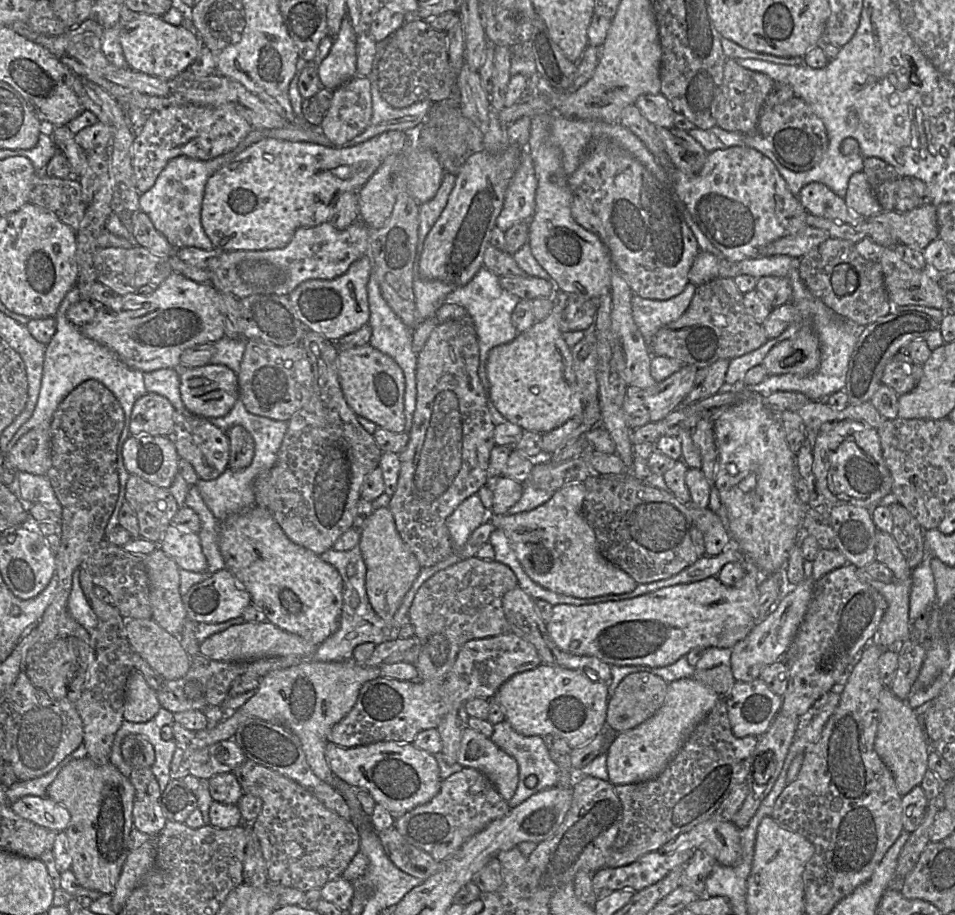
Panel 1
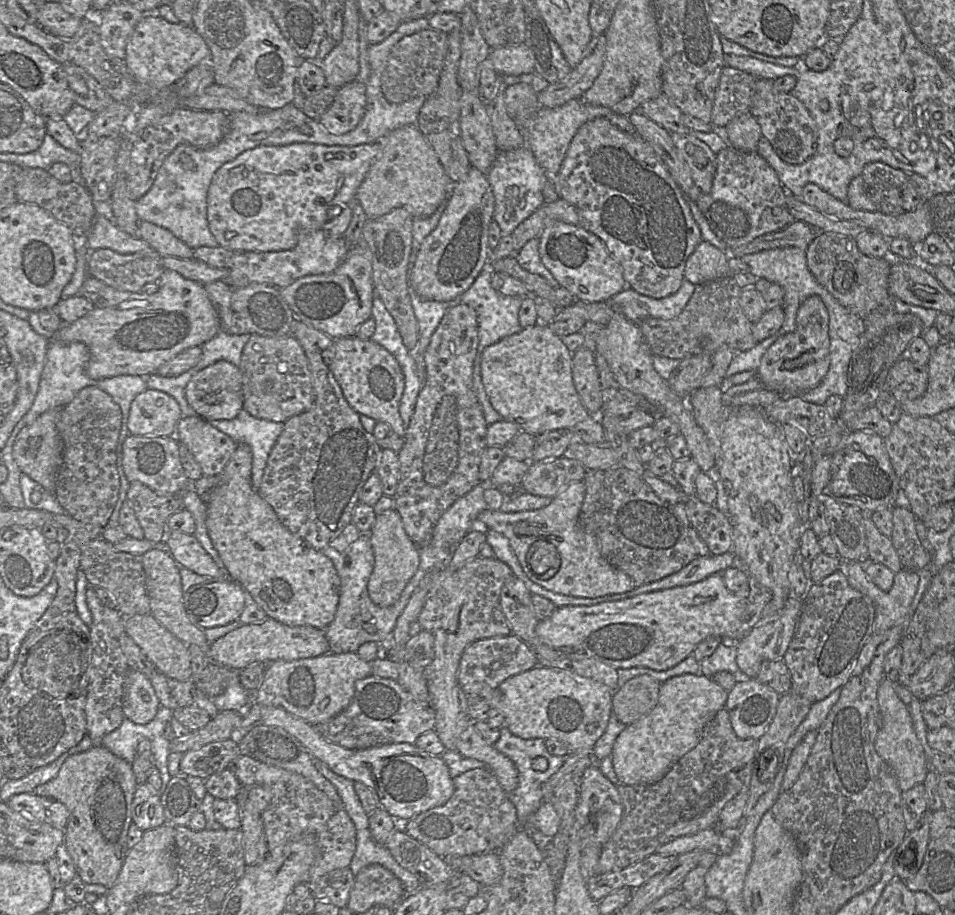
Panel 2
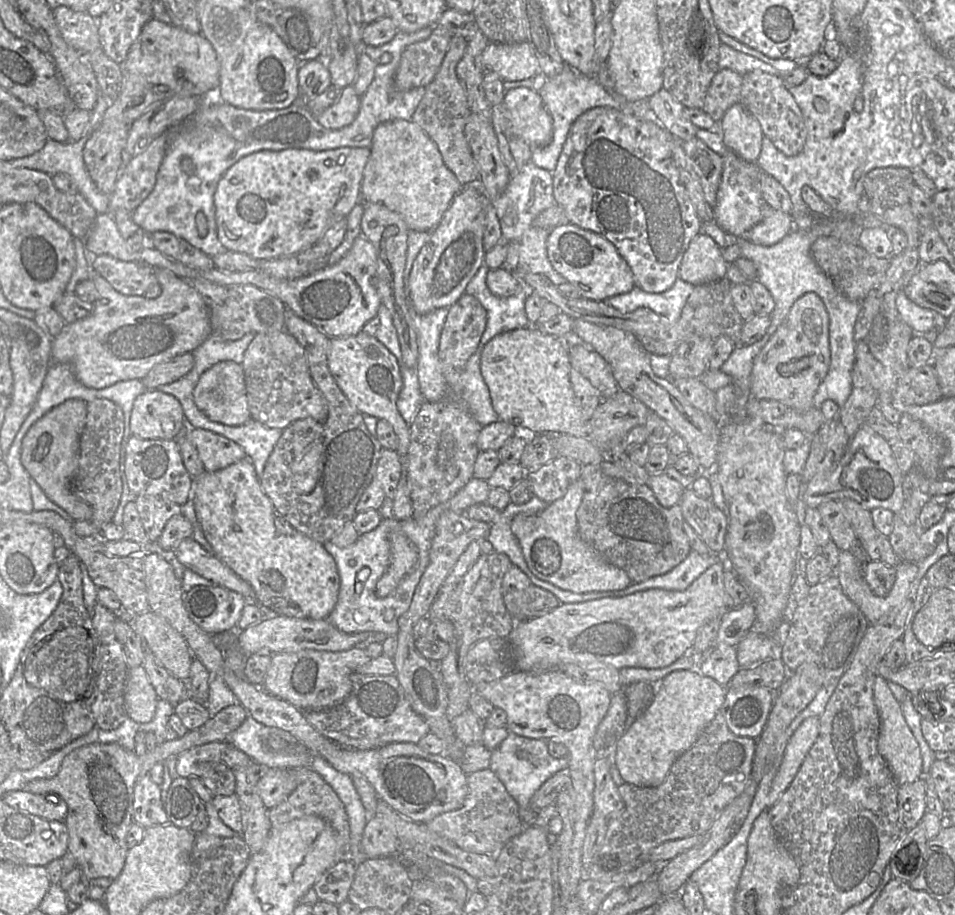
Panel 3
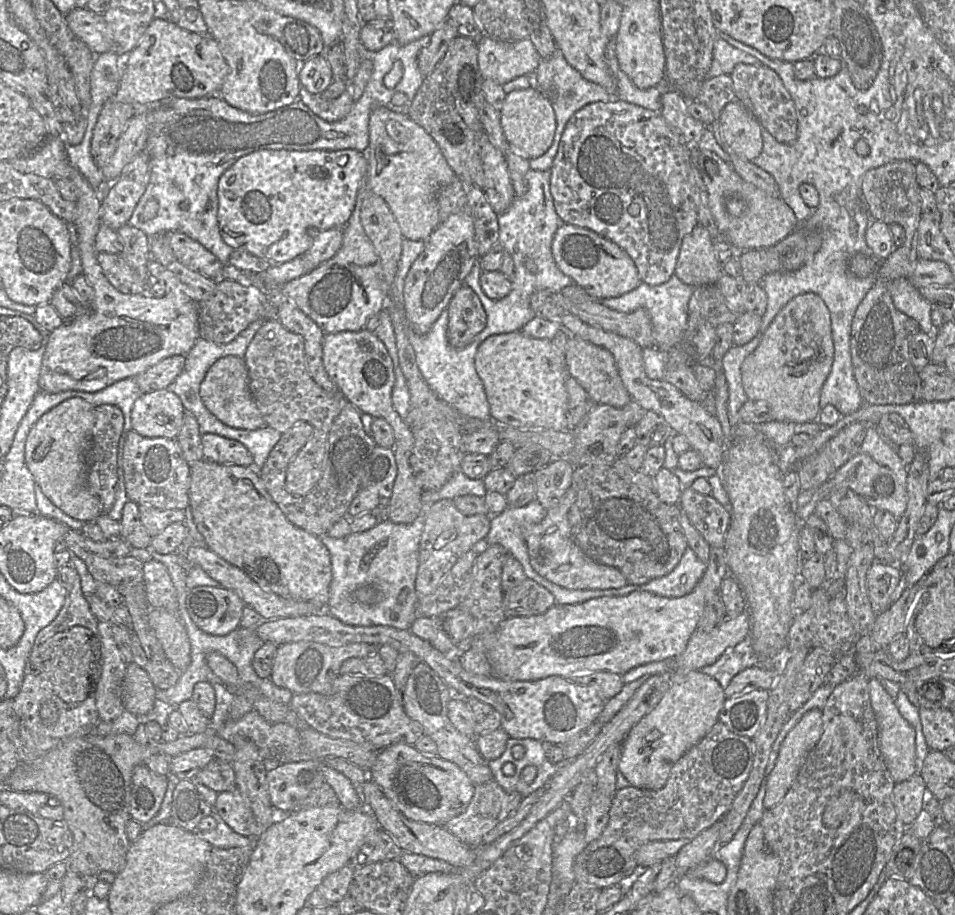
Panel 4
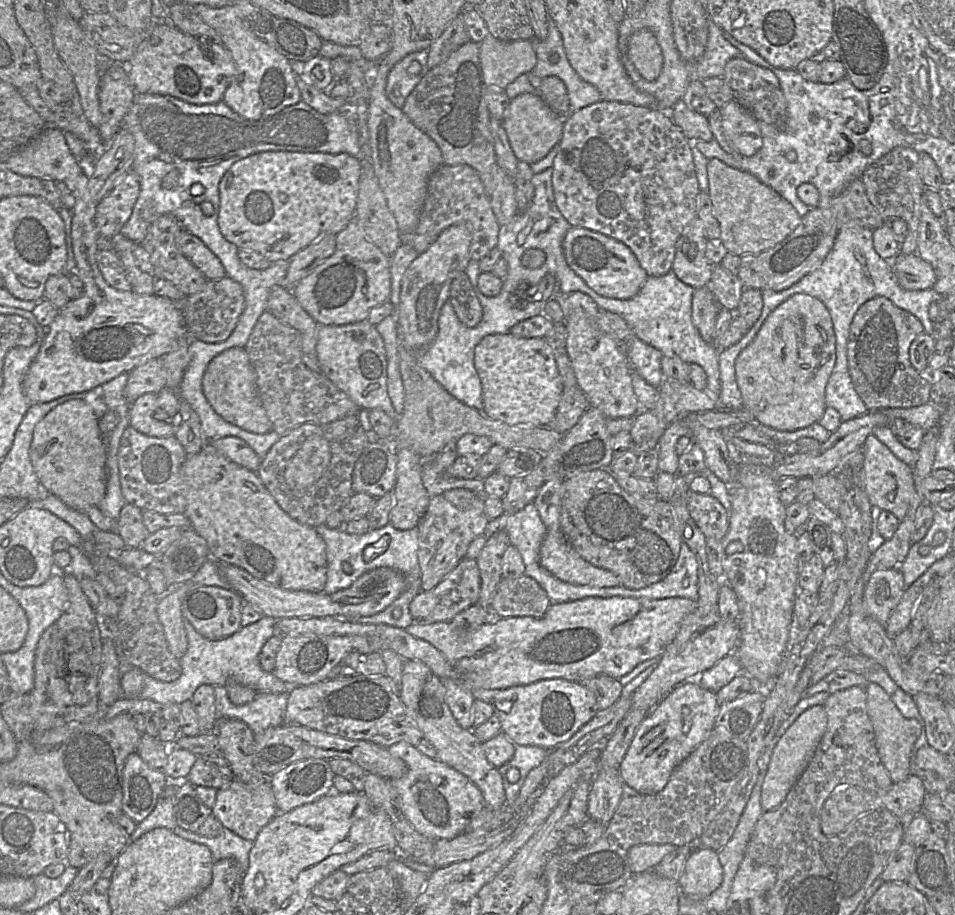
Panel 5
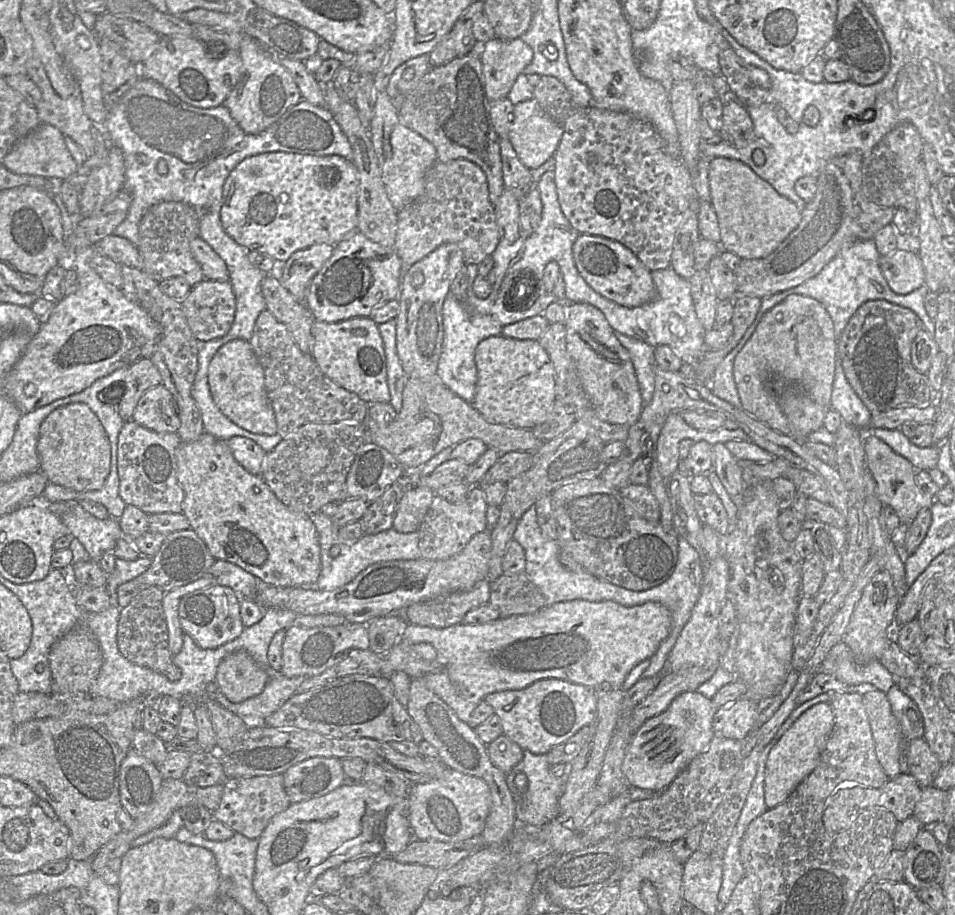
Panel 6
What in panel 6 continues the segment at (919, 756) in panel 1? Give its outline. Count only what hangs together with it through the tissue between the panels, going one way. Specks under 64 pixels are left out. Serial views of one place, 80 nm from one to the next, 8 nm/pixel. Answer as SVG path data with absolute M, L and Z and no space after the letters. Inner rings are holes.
M875 689L865 693L863 704L870 723L876 757L891 780L900 774L903 742L900 724L884 692Z

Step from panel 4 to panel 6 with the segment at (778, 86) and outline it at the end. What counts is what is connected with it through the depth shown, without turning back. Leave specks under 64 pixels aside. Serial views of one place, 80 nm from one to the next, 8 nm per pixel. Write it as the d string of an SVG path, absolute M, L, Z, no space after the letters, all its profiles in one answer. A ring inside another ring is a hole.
M732 47L720 53L719 62L732 97L746 108L766 101L772 88L767 71L744 61Z

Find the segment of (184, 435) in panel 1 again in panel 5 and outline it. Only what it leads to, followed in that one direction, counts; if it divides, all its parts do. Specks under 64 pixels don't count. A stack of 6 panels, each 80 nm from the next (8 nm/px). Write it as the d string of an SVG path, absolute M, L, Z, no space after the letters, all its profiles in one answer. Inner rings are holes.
M238 437L216 438L207 441L206 445L238 465L254 472L257 472L262 461L256 452L244 440Z

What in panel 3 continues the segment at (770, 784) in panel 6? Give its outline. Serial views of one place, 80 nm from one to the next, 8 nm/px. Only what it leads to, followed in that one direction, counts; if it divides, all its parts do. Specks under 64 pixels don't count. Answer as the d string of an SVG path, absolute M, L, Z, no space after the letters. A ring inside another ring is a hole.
M820 717L805 719L789 738L780 766L773 777L767 807L773 806L789 787L806 755L815 743L820 728Z

